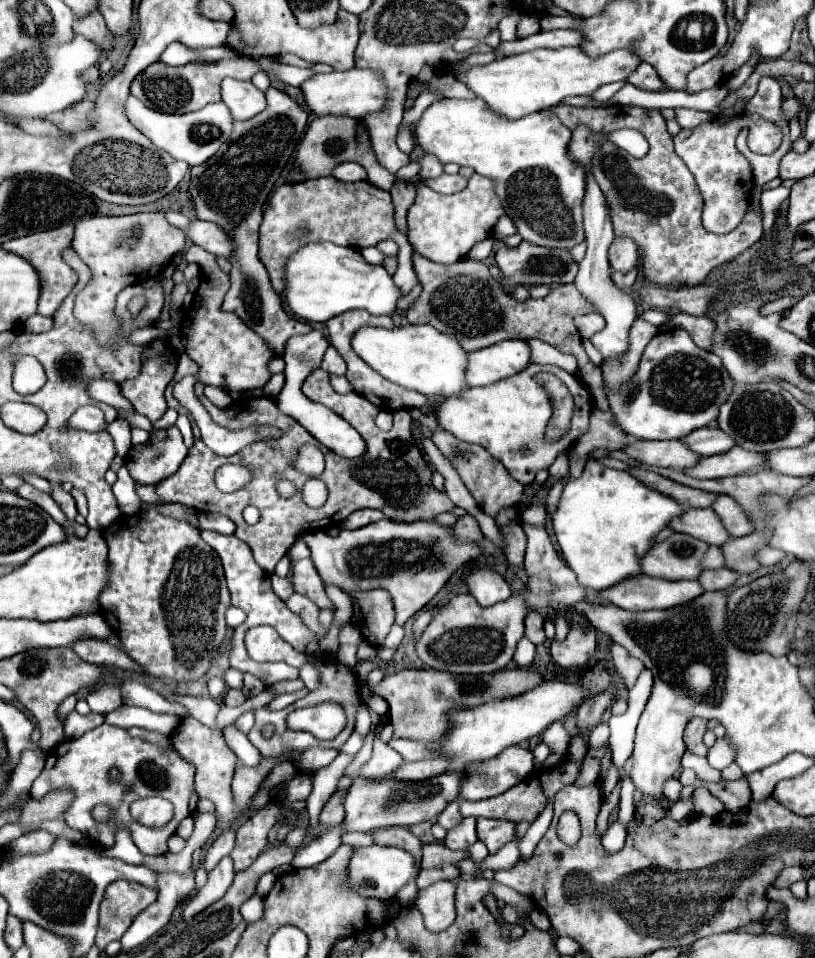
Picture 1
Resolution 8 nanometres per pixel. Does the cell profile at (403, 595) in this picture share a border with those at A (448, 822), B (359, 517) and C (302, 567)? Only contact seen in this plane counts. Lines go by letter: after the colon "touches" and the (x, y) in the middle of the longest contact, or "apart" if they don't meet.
A: apart
B: touches (363, 526)
C: touches (317, 571)

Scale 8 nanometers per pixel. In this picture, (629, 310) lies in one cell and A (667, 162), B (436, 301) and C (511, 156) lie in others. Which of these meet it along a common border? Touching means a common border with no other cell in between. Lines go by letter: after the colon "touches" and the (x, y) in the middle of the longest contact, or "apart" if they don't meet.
A: touches (605, 200)
B: touches (583, 296)
C: touches (582, 208)

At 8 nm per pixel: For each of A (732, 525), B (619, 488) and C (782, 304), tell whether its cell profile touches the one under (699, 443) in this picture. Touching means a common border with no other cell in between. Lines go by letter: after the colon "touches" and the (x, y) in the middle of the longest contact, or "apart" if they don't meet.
A: apart
B: apart
C: apart

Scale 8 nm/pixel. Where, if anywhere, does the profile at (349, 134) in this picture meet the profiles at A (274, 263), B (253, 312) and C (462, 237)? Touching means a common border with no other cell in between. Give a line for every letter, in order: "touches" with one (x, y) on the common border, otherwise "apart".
A: touches (311, 178)
B: touches (301, 139)
C: apart

